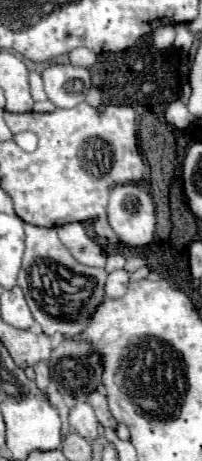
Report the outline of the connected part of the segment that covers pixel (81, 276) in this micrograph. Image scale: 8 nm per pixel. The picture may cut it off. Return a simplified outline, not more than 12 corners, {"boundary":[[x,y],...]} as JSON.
{"boundary":[[25,226],[17,284],[45,334],[73,338],[105,298],[55,228]]}

